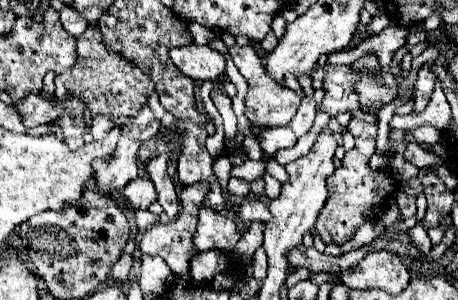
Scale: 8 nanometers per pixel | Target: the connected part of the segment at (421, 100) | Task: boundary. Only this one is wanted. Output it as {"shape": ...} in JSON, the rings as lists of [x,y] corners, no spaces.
{"shape":[[[424,64],[422,70],[418,72],[418,80],[414,86],[414,92],[416,92],[414,112],[422,112],[426,108],[426,104],[430,102],[432,90],[436,86],[436,80],[438,80],[438,76],[432,72],[432,64]]]}

